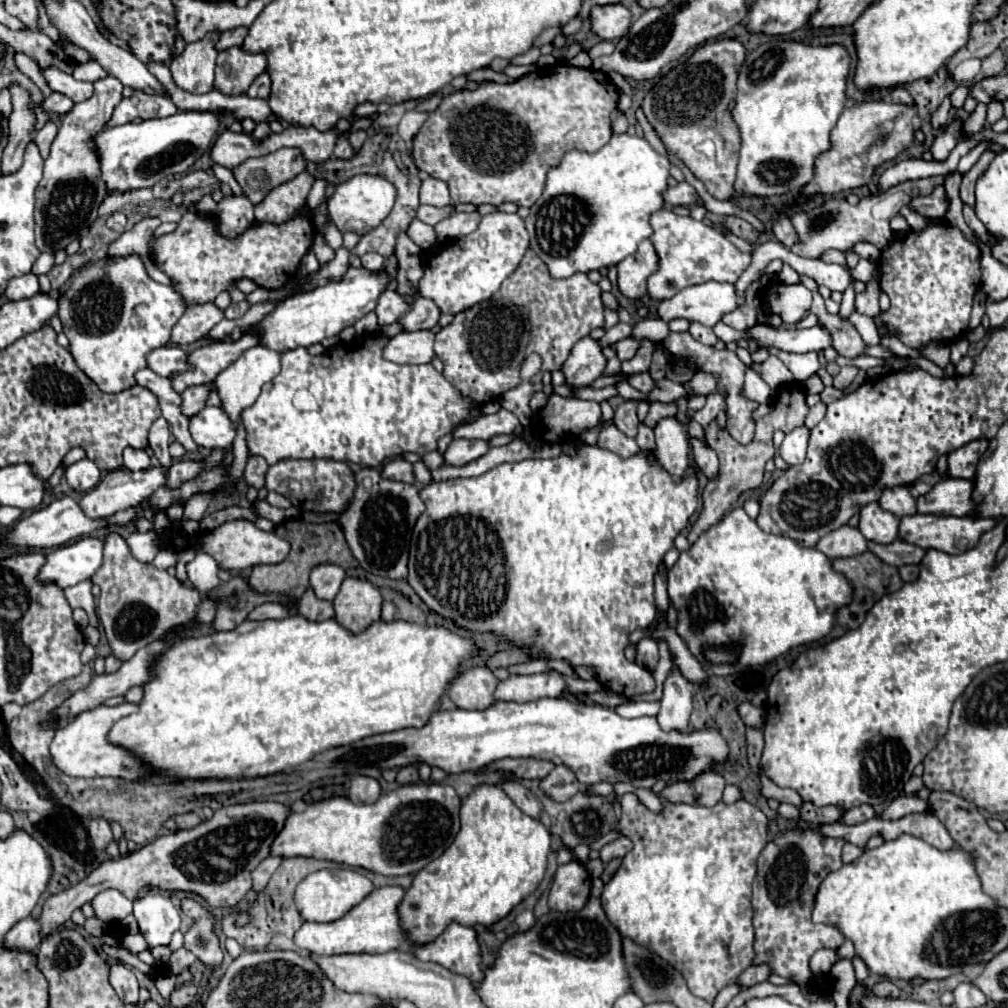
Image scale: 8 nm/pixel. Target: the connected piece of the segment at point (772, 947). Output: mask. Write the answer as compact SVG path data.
M790 830L774 838L770 844L766 844L764 852L758 858L758 874L754 878L752 886L752 908L754 908L754 964L768 964L772 974L778 974L782 978L792 980L798 986L804 986L812 972L808 970L808 962L814 952L822 948L840 948L844 942L844 936L838 928L826 926L826 924L814 924L810 914L814 908L814 896L818 892L820 882L828 876L828 872L834 872L842 866L842 838L822 838L814 830Z

